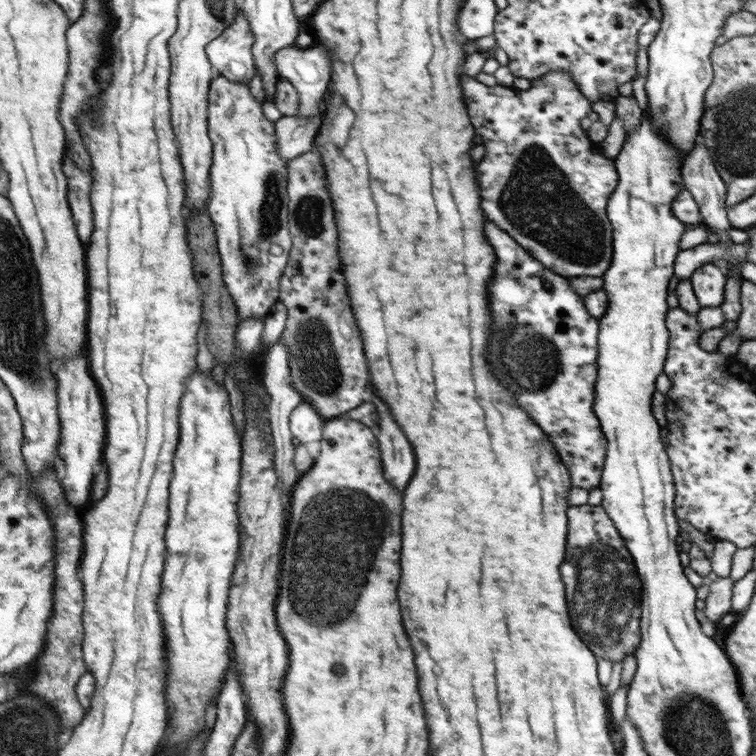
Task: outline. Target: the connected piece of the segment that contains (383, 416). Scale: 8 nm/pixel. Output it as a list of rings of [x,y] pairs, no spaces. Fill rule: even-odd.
[[[372,392],[372,400],[374,400],[375,408],[380,414],[380,432],[378,432],[378,442],[380,442],[380,452],[382,452],[382,466],[384,466],[384,474],[386,480],[398,488],[404,490],[406,484],[410,482],[414,470],[416,470],[416,462],[414,462],[414,452],[410,442],[406,440],[406,436],[402,434],[402,430],[398,428],[398,424],[392,420],[388,408],[384,406],[384,402],[380,398],[374,396]]]

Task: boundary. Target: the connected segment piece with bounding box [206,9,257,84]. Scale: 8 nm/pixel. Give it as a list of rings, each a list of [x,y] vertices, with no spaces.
[[[241,9],[238,11],[233,24],[214,39],[206,50],[214,70],[220,75],[230,82],[249,84],[257,74],[251,51],[255,38],[243,12]]]

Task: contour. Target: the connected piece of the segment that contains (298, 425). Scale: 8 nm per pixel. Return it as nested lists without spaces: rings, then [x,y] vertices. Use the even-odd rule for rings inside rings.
[[[300,403],[289,416],[289,429],[297,444],[321,440],[325,419],[310,403]]]

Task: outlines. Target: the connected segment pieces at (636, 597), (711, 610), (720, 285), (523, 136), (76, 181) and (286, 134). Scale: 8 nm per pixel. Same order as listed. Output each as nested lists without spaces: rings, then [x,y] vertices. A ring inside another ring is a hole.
[[[582,505],[569,506],[567,510],[568,534],[566,541],[566,562],[560,568],[562,582],[566,586],[566,598],[570,606],[570,620],[578,636],[597,658],[605,658],[610,663],[623,662],[625,657],[634,654],[638,648],[640,637],[640,616],[642,587],[639,574],[634,566],[634,559],[625,547],[624,539],[620,536],[604,507]]]
[[[712,576],[708,580],[708,585],[709,593],[705,599],[706,608],[702,612],[710,622],[717,624],[722,617],[729,614],[732,610],[731,601],[734,582],[729,576]]]
[[[707,263],[698,267],[689,279],[701,306],[712,308],[723,303],[727,275],[723,274],[719,267]]]
[[[550,70],[538,80],[531,81],[531,87],[527,90],[519,90],[502,85],[486,86],[478,82],[474,77],[468,75],[462,76],[462,92],[464,92],[464,102],[470,115],[470,122],[474,128],[475,136],[480,136],[482,145],[485,147],[485,154],[482,160],[476,162],[476,176],[478,188],[481,193],[481,207],[485,216],[491,220],[498,228],[501,228],[506,234],[509,234],[522,248],[542,265],[563,277],[577,276],[602,276],[610,264],[613,256],[613,228],[607,215],[607,202],[612,197],[616,186],[618,185],[619,174],[616,165],[612,159],[606,158],[602,152],[598,152],[600,144],[594,144],[590,141],[587,131],[581,128],[581,120],[588,117],[593,111],[592,101],[588,100],[579,90],[577,84],[573,81],[571,74],[558,70]]]
[[[66,155],[63,173],[68,178],[68,202],[72,208],[72,216],[81,235],[81,241],[87,245],[93,233],[93,208],[91,205],[92,176],[90,171],[78,168]]]
[[[329,92],[323,97],[323,102],[321,102],[321,108],[319,108],[319,113],[312,117],[300,117],[300,118],[288,118],[283,116],[274,123],[276,128],[276,139],[278,139],[278,155],[282,157],[283,161],[286,162],[286,167],[288,162],[292,159],[297,158],[298,155],[305,154],[314,150],[315,138],[320,136],[322,132],[322,126],[325,117],[325,100],[329,97]]]

